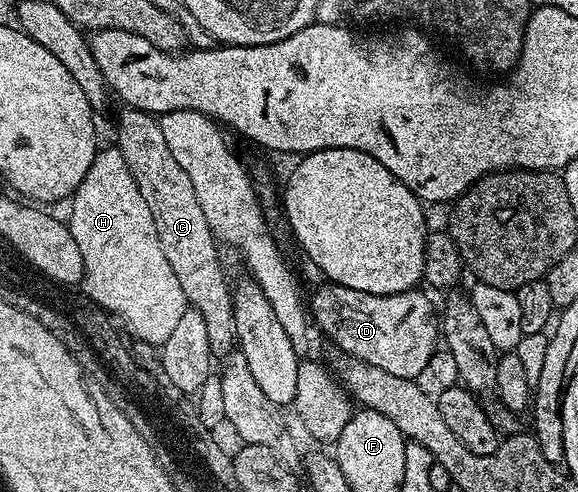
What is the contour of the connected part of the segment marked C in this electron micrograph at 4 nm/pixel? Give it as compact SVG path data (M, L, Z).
M130 106L123 110L116 119L115 146L119 147L122 157L126 157L126 165L130 165L130 173L134 173L138 193L142 193L150 208L154 229L158 229L158 241L162 241L162 253L166 253L166 261L170 261L170 269L174 269L174 277L178 277L178 285L182 285L187 306L202 313L202 321L206 321L206 334L213 356L227 356L236 347L232 287L220 264L221 248L212 235L206 213L202 213L202 205L198 205L198 196L194 194L194 181L190 181L182 165L178 165L170 154L159 118Z

